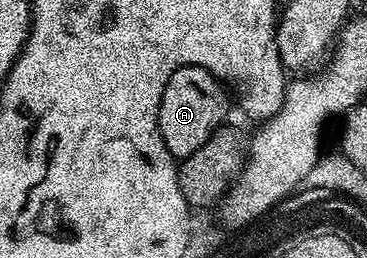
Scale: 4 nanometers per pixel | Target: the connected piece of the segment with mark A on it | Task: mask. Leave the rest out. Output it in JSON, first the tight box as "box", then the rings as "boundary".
{"box":[158,66,226,160],"boundary":[[[184,66],[176,70],[168,78],[168,86],[164,86],[164,98],[160,98],[160,110],[158,111],[158,133],[162,136],[162,146],[174,155],[175,160],[188,159],[204,146],[215,131],[221,128],[226,119],[226,92],[222,81],[215,78],[211,72],[200,66]]]}

